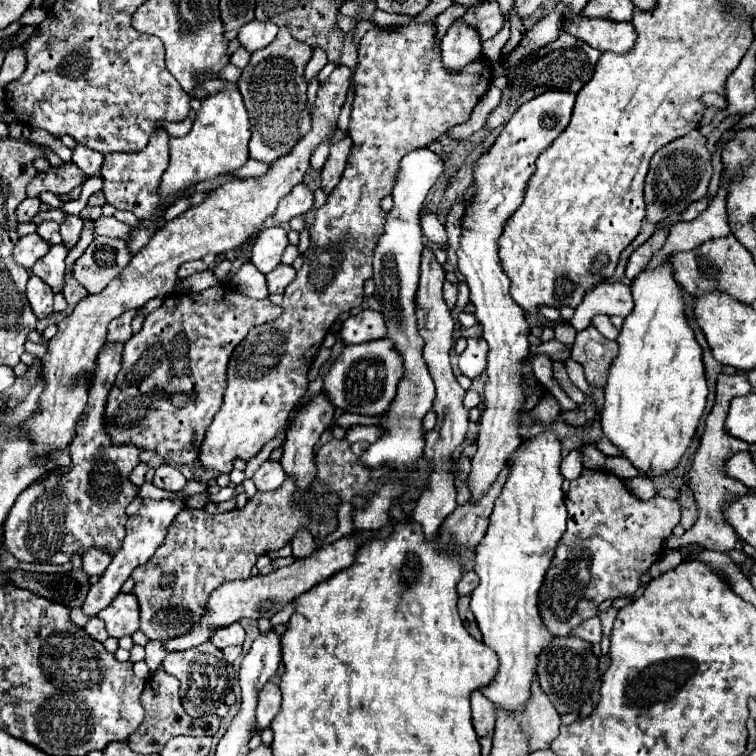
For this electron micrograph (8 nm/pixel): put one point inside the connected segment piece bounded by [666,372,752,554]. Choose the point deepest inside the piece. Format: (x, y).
(713, 490)

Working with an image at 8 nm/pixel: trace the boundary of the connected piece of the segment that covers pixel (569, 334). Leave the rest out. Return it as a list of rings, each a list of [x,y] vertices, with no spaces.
[[[564,322],[564,324],[558,324],[556,328],[554,328],[554,338],[558,340],[558,342],[562,342],[562,344],[566,344],[568,348],[572,348],[572,344],[574,344],[574,338],[576,338],[576,330],[568,324],[568,322]]]

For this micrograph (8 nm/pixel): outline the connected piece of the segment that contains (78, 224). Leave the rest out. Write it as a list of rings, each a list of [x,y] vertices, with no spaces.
[[[70,216],[64,220],[64,224],[60,226],[60,232],[62,232],[62,238],[64,238],[64,244],[68,246],[68,250],[72,250],[80,238],[80,232],[82,232],[82,224],[84,220],[80,216]]]

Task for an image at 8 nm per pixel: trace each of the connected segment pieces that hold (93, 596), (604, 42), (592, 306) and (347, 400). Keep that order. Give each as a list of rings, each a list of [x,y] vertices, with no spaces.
[[[182,496],[182,498],[164,498],[164,500],[144,500],[140,510],[128,518],[128,524],[126,524],[126,538],[122,542],[122,548],[120,552],[116,552],[116,556],[112,556],[112,562],[108,566],[108,570],[104,572],[104,576],[90,586],[88,590],[88,596],[84,600],[84,612],[90,614],[90,616],[96,616],[102,608],[106,608],[114,598],[116,594],[120,592],[120,586],[128,580],[128,576],[132,574],[132,570],[140,564],[146,564],[152,554],[156,552],[156,548],[160,548],[160,544],[164,542],[164,536],[166,536],[166,528],[170,526],[170,522],[174,520],[174,516],[186,508],[186,502],[188,502],[188,496]]]
[[[580,14],[566,16],[566,32],[588,42],[600,52],[624,54],[636,44],[636,28],[630,22],[584,20]]]
[[[604,282],[598,284],[592,292],[588,292],[588,296],[584,296],[570,324],[580,332],[588,328],[588,324],[596,314],[626,318],[632,310],[634,310],[634,300],[630,294],[630,286],[624,286],[620,282]]]
[[[388,338],[352,344],[346,346],[344,352],[332,364],[324,380],[324,392],[328,394],[332,404],[336,408],[342,408],[344,412],[376,416],[384,412],[384,408],[388,408],[388,404],[392,402],[392,396],[396,396],[400,372],[404,372],[400,356],[396,356],[396,350],[392,348],[392,342]]]

